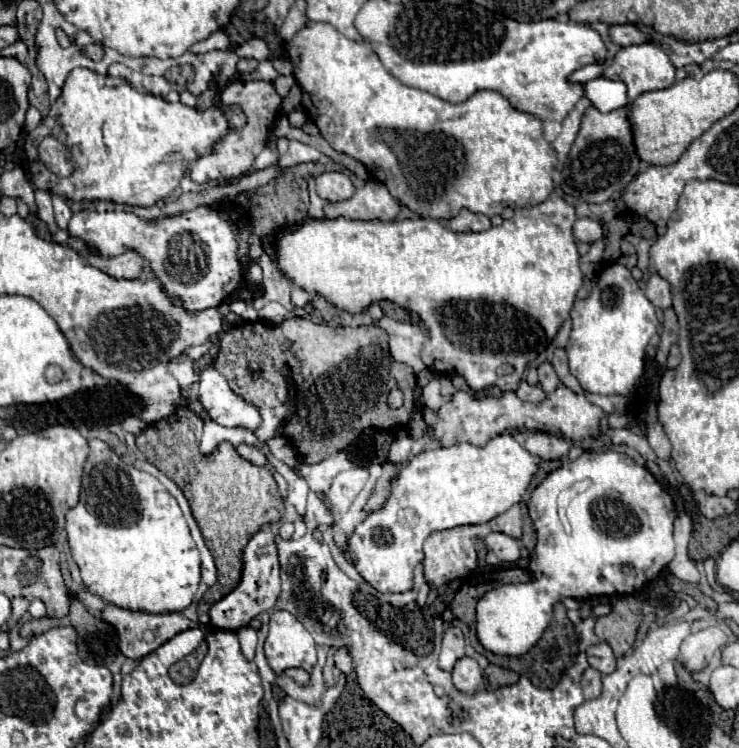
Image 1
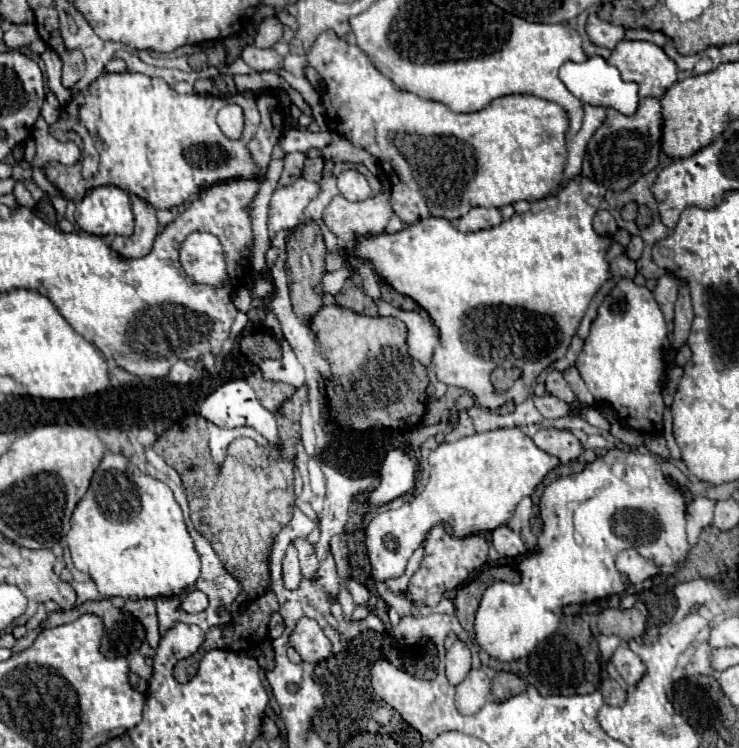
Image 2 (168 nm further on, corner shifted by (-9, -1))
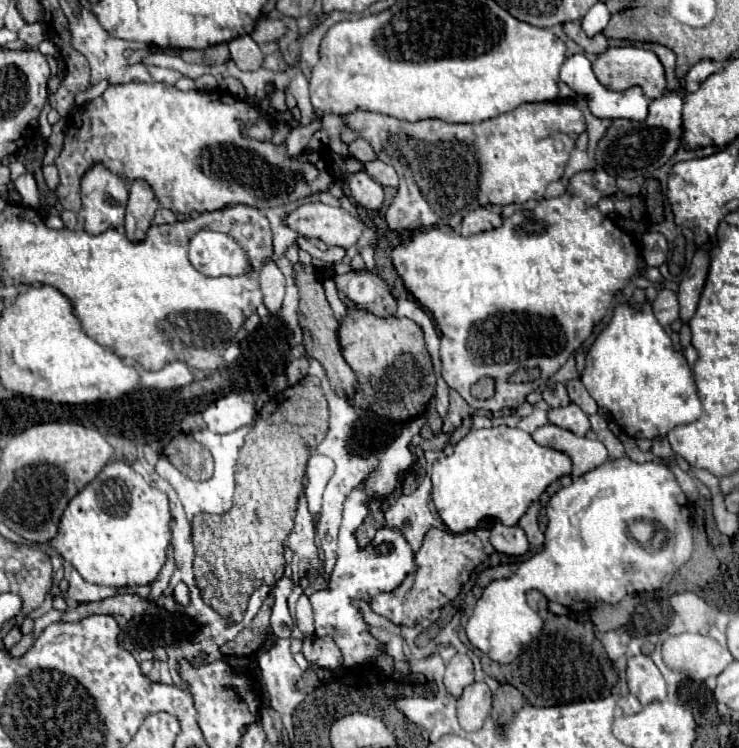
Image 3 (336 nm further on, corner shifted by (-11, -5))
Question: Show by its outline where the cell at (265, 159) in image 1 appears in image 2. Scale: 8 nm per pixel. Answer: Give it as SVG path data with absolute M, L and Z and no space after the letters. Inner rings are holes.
M291 128L283 134L281 148L285 154L295 152L295 150L307 152L309 148L325 148L329 144L329 138L331 138L329 130L313 134L313 132L307 132L305 128Z

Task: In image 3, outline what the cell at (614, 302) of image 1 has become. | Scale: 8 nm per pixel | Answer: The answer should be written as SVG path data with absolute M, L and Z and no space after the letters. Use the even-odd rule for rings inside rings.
M645 302L641 308L633 308L629 304L615 308L609 326L597 336L591 350L587 352L587 366L583 370L581 382L585 384L597 406L609 410L621 430L633 438L663 438L669 430L697 420L703 412L693 372L687 360L675 352L669 334L653 316L649 302Z

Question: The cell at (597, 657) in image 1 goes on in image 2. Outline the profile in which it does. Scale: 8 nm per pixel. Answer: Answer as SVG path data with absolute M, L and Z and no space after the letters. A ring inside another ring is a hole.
M621 644L621 646L613 652L611 662L615 664L617 672L619 672L621 678L627 682L629 688L631 688L631 686L645 674L645 666L643 666L643 662L639 660L637 654L633 654L633 652L629 650L627 644Z

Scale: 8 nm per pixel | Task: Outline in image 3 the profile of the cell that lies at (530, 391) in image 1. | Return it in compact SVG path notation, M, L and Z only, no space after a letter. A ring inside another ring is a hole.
M569 404L565 408L555 408L555 410L549 410L549 422L565 428L565 430L571 430L579 436L585 436L589 430L591 430L591 424L589 424L589 416L577 406L577 404Z

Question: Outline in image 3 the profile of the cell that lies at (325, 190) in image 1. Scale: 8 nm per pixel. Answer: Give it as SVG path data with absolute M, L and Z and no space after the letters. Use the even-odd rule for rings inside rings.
M357 172L349 176L349 190L351 190L351 198L367 208L367 210L381 210L383 206L383 186L377 184L371 176L367 176L365 172Z

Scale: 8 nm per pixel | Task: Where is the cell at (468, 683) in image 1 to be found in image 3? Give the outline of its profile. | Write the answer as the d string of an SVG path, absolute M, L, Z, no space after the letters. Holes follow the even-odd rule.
M475 682L467 686L463 690L463 696L457 700L459 724L465 732L479 730L489 712L491 712L491 690L485 682Z

